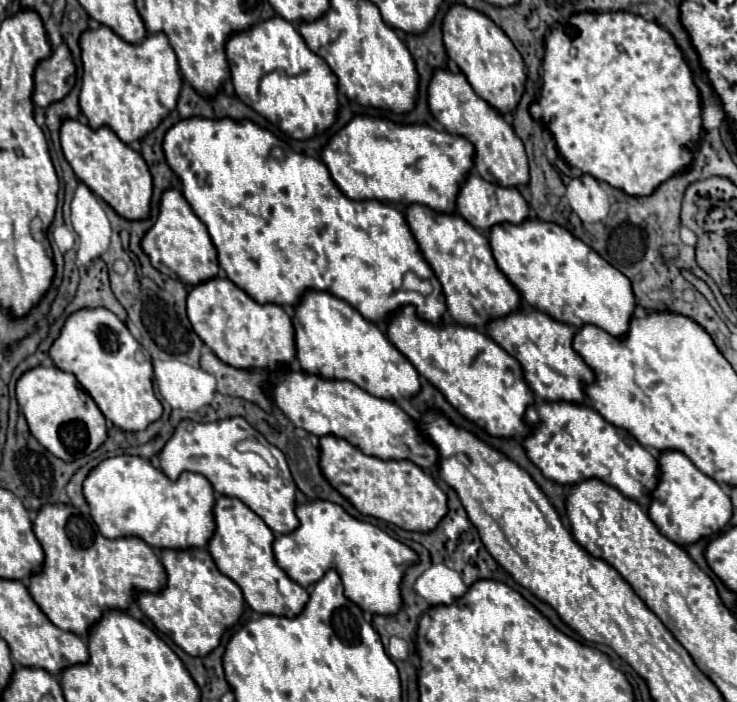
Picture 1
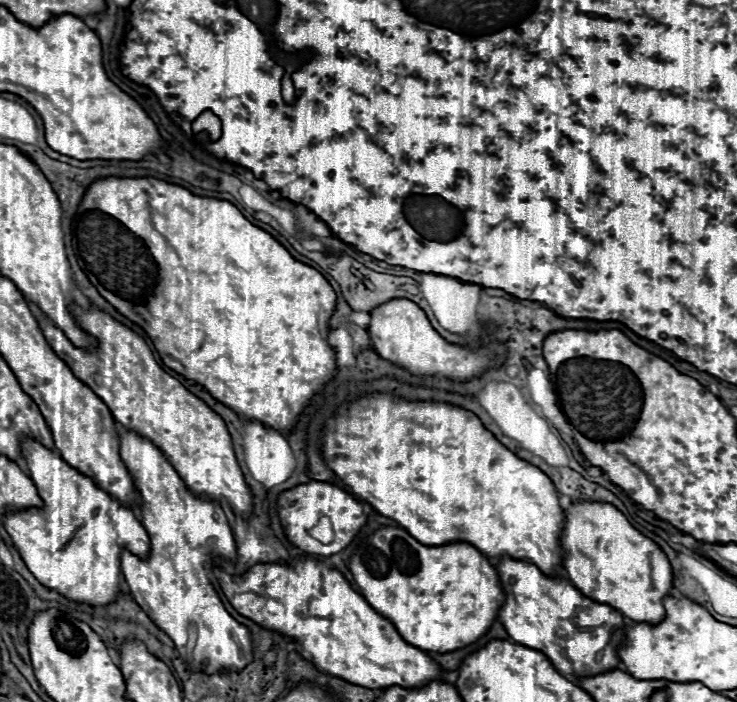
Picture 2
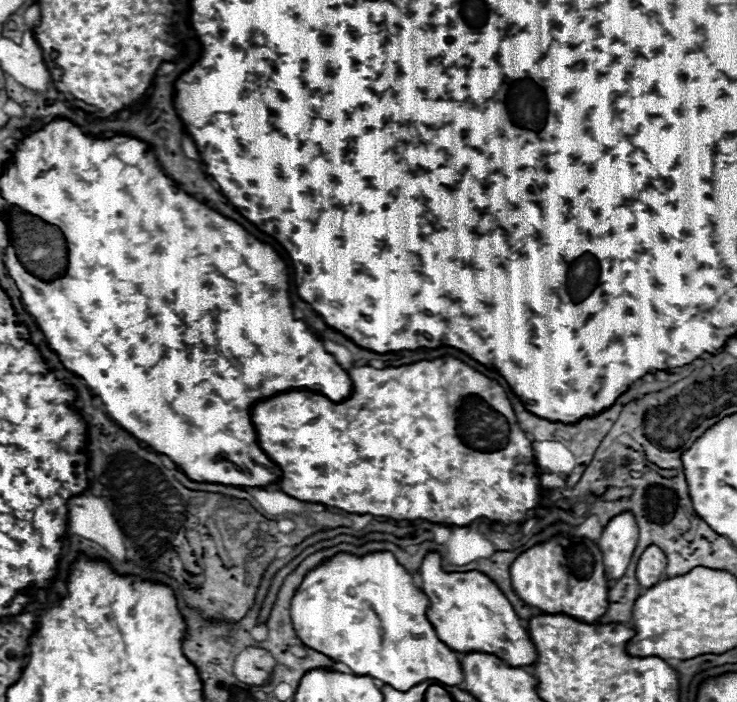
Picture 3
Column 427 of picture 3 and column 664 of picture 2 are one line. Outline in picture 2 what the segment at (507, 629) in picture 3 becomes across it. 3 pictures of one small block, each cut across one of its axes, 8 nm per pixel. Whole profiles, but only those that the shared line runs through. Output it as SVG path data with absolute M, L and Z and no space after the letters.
M572 500L570 508L564 510L564 528L560 536L560 544L564 550L562 566L568 572L570 582L588 598L608 604L614 610L622 612L626 618L634 622L648 622L658 624L664 618L664 606L662 598L670 594L672 586L672 568L666 558L666 554L646 536L642 536L624 514L620 514L612 504L602 502L584 502L584 500Z

